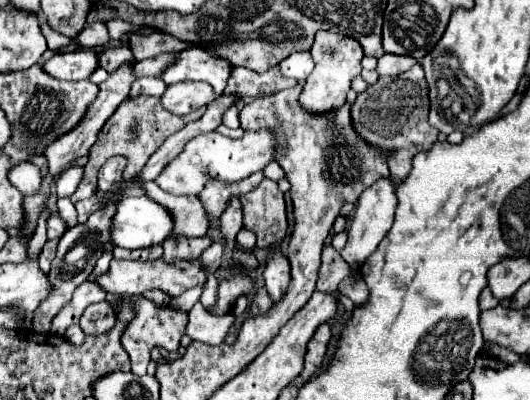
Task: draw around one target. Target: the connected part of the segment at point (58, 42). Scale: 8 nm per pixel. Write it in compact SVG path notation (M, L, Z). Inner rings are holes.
M41 17L41 25L43 25L43 35L47 37L47 45L49 45L49 49L63 49L63 47L67 47L71 41L67 41L67 37L59 37L59 33L55 33L45 21L43 21L43 17Z

